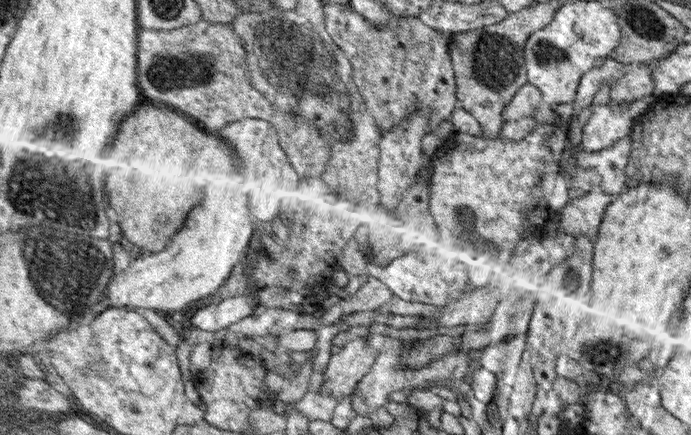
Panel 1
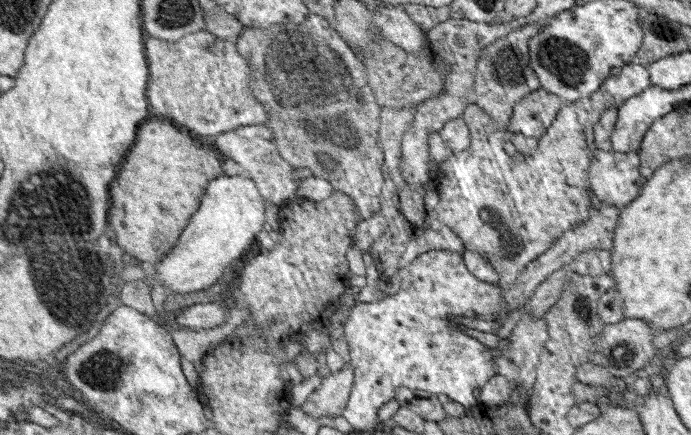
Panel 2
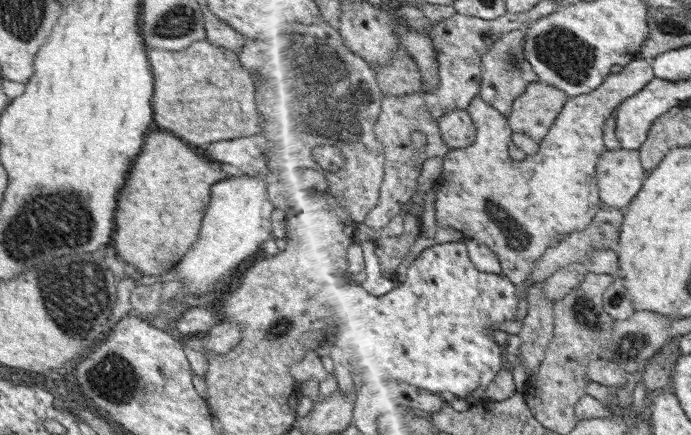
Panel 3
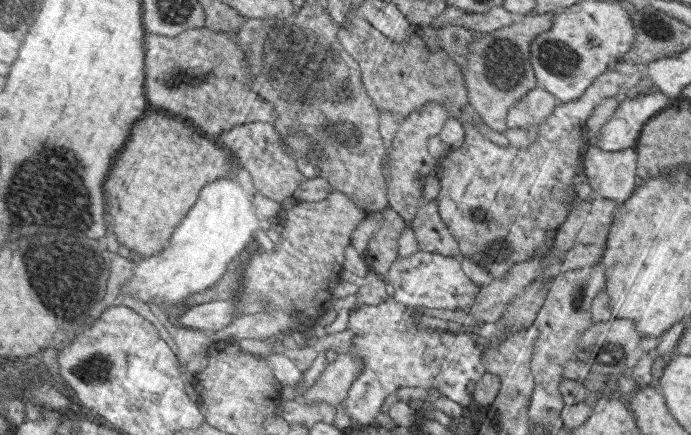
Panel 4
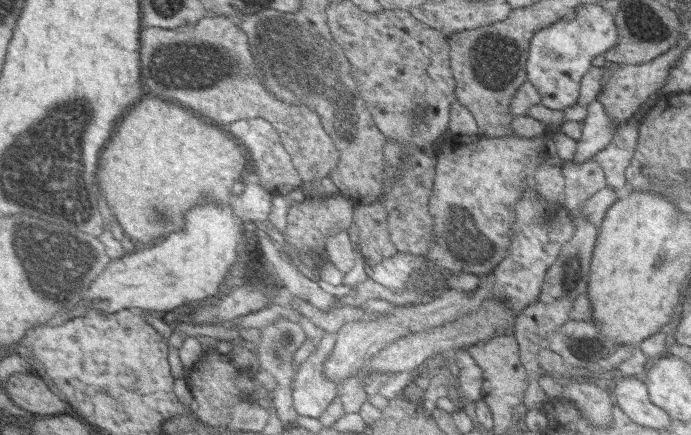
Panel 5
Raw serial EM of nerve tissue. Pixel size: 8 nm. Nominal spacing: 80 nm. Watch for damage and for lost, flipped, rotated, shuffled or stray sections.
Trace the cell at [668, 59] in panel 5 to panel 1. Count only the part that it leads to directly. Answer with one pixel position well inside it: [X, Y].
[638, 84]

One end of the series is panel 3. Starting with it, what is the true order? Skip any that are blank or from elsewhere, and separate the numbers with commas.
3, 2, 4, 1, 5

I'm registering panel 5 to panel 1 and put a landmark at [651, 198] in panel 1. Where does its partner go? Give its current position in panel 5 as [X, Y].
[656, 199]

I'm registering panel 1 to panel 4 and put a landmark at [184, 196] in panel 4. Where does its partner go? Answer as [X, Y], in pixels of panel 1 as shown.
[190, 195]

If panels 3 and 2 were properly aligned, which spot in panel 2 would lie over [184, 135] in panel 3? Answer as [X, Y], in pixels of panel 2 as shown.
[182, 129]

